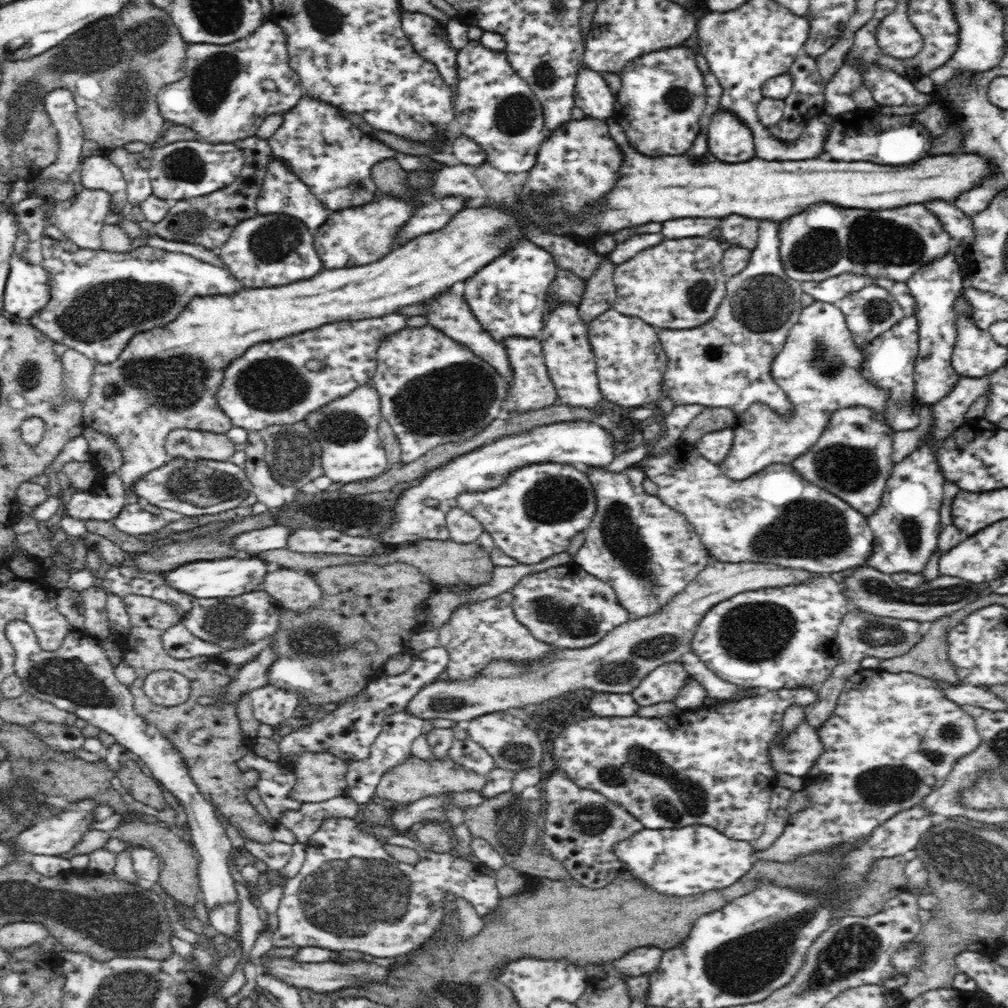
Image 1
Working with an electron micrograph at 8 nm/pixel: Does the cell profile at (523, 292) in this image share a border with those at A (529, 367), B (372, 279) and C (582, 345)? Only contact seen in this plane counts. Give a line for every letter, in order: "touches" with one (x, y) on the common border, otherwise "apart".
A: touches (517, 335)
B: touches (493, 258)
C: touches (543, 323)

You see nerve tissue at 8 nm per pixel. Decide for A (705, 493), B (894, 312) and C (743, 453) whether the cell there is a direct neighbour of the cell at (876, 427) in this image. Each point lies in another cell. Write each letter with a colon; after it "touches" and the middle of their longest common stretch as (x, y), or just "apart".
A: touches (826, 490)
B: apart
C: touches (825, 427)

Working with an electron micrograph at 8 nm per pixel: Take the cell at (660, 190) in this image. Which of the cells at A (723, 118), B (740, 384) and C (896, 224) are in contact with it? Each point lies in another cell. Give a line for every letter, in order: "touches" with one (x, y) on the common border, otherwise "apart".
A: touches (712, 153)
B: touches (770, 219)
C: touches (849, 207)

